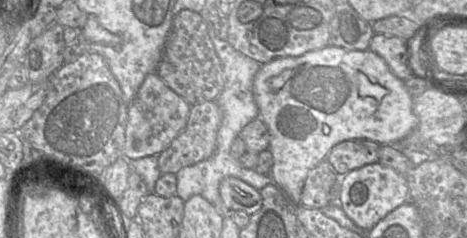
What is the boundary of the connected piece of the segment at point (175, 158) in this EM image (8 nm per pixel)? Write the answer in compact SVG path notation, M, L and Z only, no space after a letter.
M215 100L191 105L184 130L158 155L161 174L176 174L180 169L211 157L217 146L217 132L221 125L222 112Z

